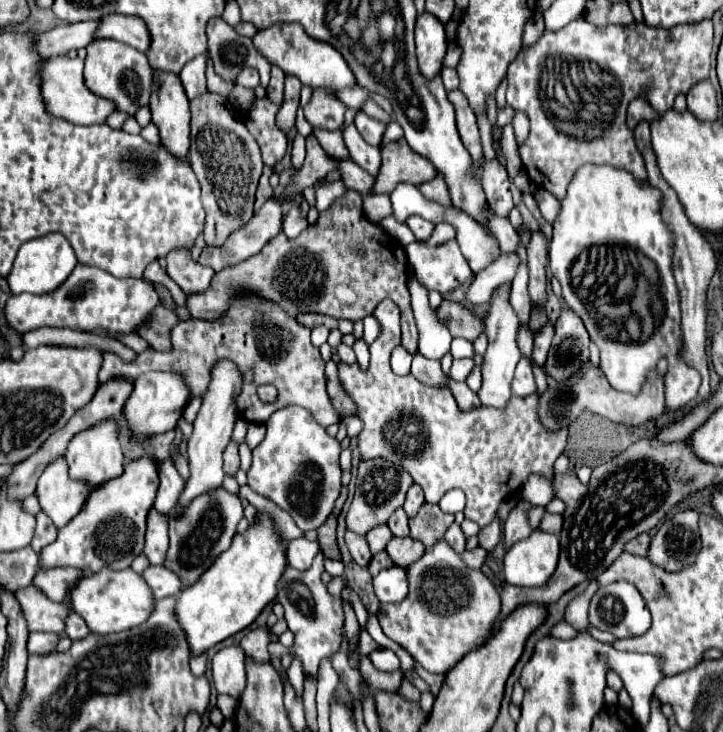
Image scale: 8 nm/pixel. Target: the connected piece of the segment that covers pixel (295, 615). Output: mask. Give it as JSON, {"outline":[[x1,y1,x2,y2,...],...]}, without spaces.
{"outline":[[318,553,312,567,306,571,298,571,298,569,286,565,282,579,278,581,278,601,284,607,284,617,286,617,288,629,296,637,292,651,302,659,304,673,312,673,312,675,316,675,320,659,330,657,338,651,340,631,342,631,342,623,344,623,342,601,332,599,326,591,326,585,322,585,322,581,320,581,320,575,324,571,322,561,324,561,324,557,322,557,322,553]]}

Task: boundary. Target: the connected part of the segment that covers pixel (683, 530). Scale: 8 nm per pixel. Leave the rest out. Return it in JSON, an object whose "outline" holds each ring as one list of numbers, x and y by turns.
{"outline":[[686,509,666,519,652,537,648,559,668,571,680,571,692,565,702,545,698,517,694,509]]}

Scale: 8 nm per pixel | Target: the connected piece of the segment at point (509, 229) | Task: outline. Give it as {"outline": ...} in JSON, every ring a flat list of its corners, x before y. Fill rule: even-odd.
{"outline":[[486,203,486,207,488,207,488,211,486,211,488,231,500,241,502,251,516,251,518,237,516,237,516,231,514,231,512,223,508,219,502,219,502,217,494,215,494,211,490,211,490,203]]}

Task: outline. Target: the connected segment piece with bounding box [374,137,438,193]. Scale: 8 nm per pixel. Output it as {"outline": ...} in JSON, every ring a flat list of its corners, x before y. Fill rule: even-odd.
{"outline":[[398,139,382,149,382,167,376,177,374,193,390,193,402,181,422,185,438,175,436,167,410,149,406,139]]}

